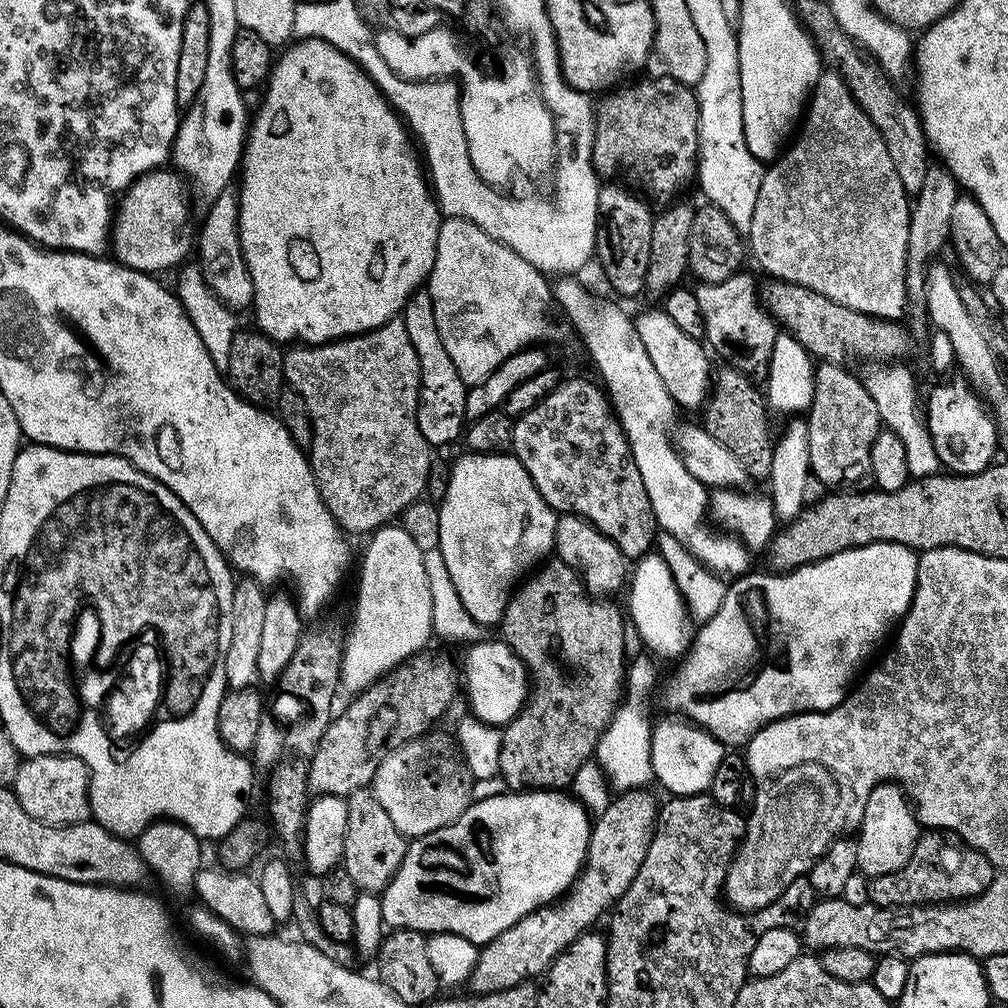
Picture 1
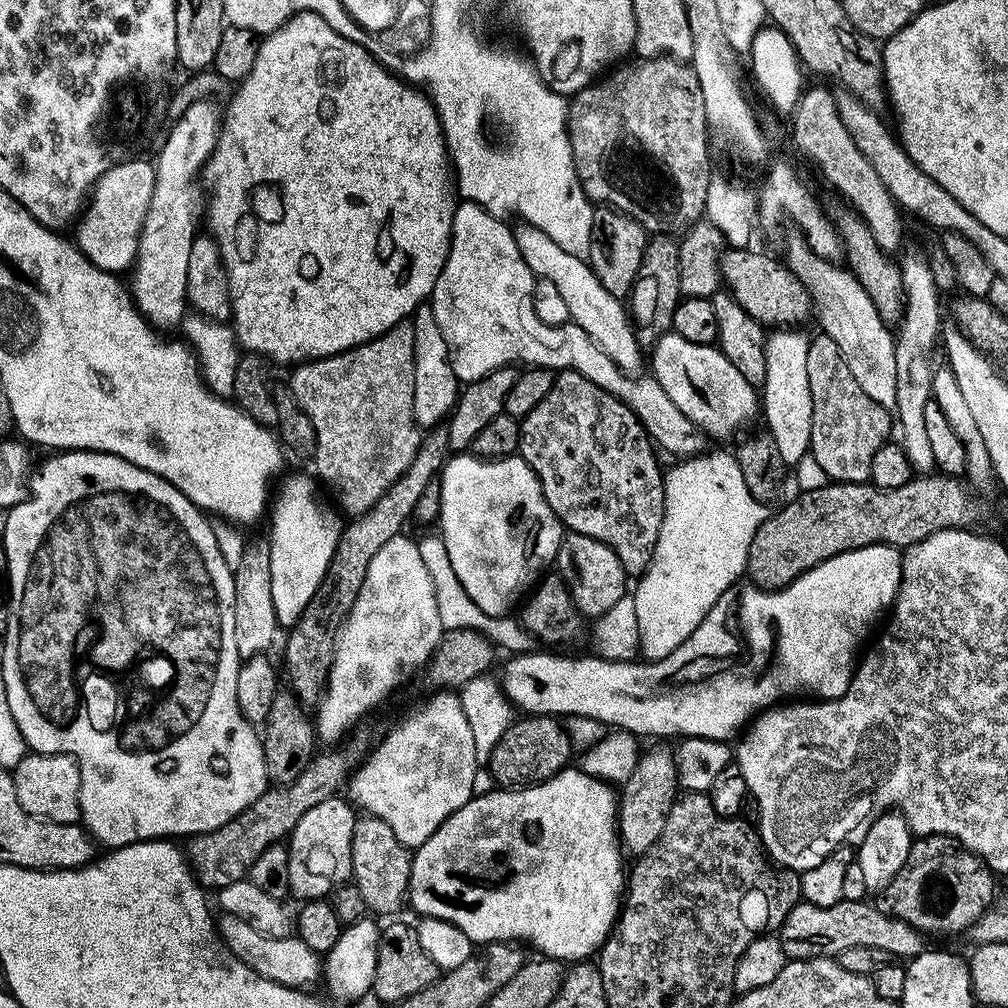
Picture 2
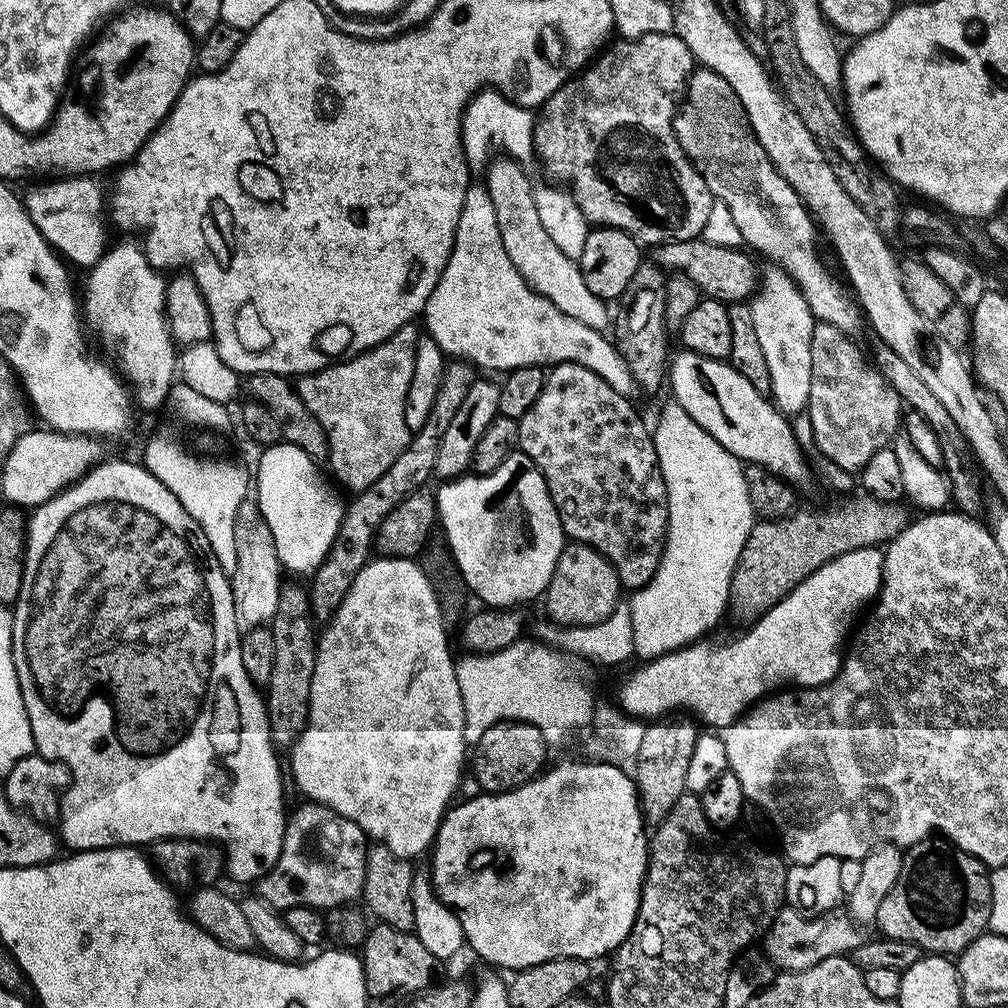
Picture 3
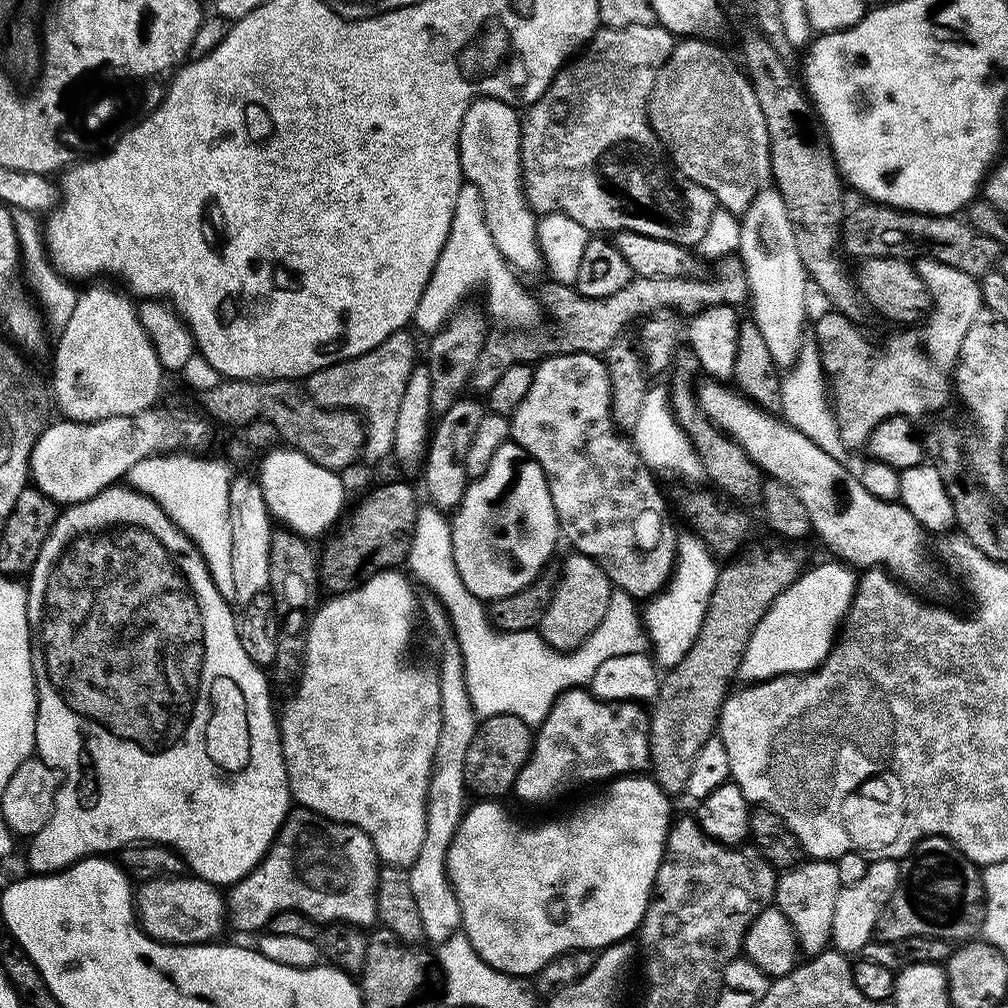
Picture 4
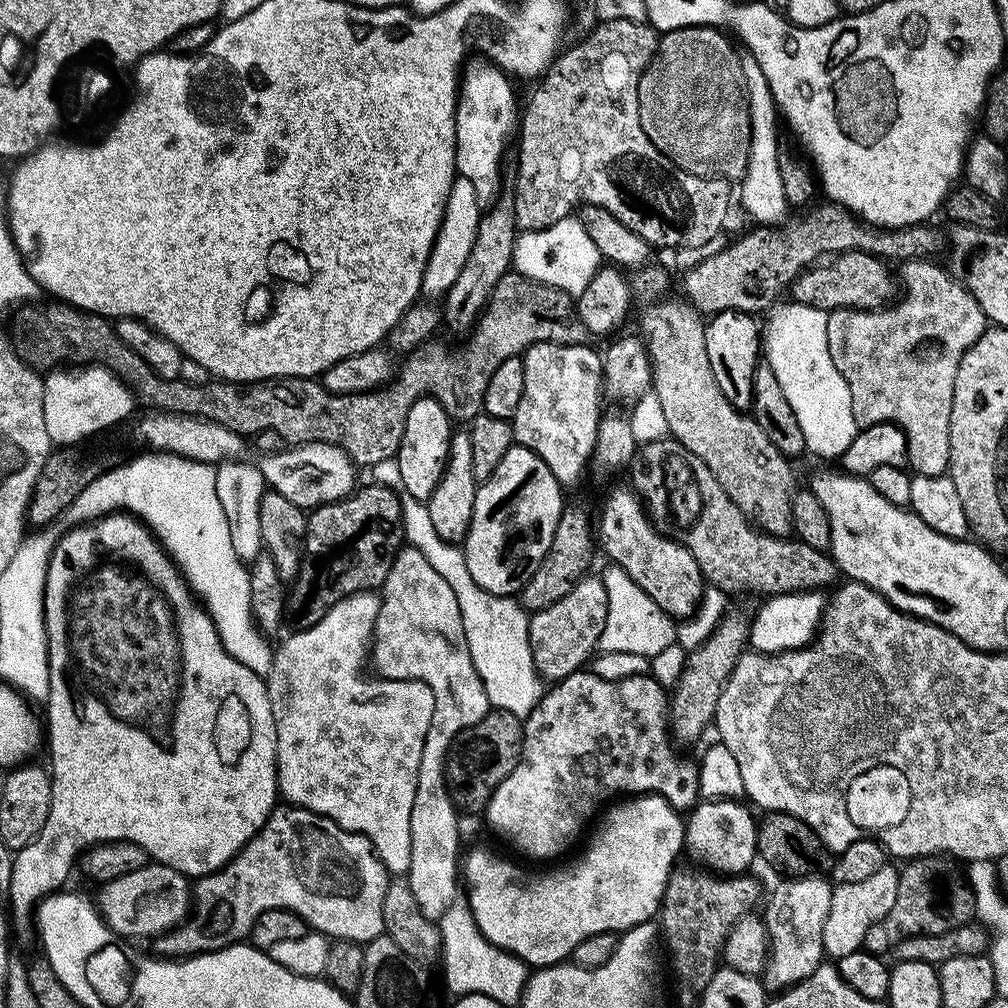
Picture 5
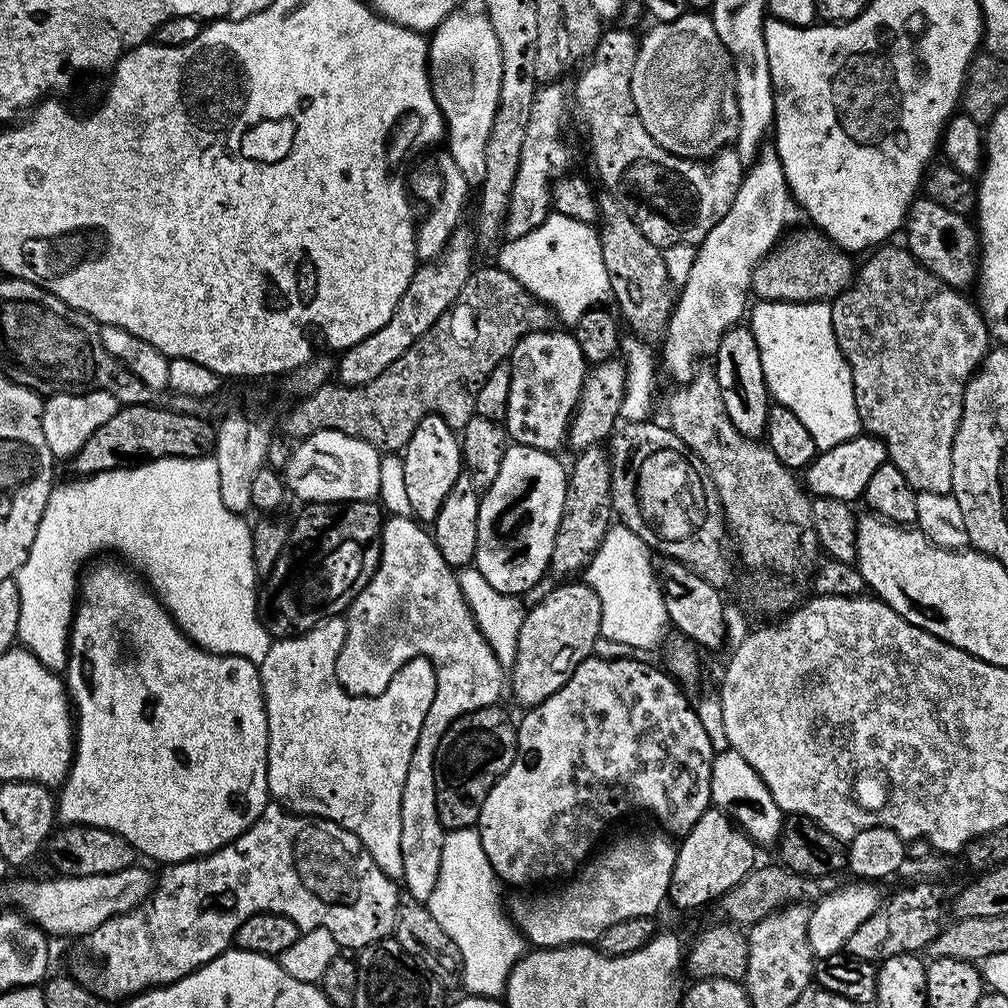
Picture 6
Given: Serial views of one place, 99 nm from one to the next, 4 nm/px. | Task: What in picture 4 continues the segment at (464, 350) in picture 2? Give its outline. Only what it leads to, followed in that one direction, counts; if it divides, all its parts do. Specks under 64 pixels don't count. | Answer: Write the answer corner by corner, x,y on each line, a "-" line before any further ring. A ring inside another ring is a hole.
464,183
458,190
458,202
454,202
454,218
450,222
446,246
442,246
442,254
434,266
434,274
422,298
418,298
418,310
414,310
412,315
415,331
431,334
443,328
453,312
467,301
464,299
479,288
484,288
484,296
488,299
487,315
504,327
501,329
532,330
536,319
542,316
542,308
537,297
533,293
531,296
516,279
518,276
512,265
504,261
502,254
498,254
494,238
490,238
490,229
486,227
482,210
482,194
478,194
478,186

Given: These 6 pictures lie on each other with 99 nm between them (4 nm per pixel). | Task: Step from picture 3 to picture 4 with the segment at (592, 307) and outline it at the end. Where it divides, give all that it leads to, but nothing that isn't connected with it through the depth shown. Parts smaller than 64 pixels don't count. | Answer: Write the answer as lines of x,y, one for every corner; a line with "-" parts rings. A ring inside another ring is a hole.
481,96
472,101
466,110
460,127
460,165
465,181
478,186
482,194
482,210
490,238
498,246
505,262
517,273
541,271
540,237
536,234
537,213
524,197
520,175
520,122
522,116
513,105

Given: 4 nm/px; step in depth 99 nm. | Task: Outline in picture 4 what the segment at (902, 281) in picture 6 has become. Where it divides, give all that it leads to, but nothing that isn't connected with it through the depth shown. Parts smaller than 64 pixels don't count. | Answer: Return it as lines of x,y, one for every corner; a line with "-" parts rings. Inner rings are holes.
929,256
915,261
915,265
932,296
932,310
922,324
925,353
908,330
894,333
884,348
879,348
836,311
828,310
816,320
814,343
820,351
838,430
849,450
863,449
872,431
886,418
917,418
938,411
947,402
948,392
950,396
950,373
960,358
962,338
966,338
966,330
981,319
984,293
977,277
962,274
962,270
946,266
946,262
934,262

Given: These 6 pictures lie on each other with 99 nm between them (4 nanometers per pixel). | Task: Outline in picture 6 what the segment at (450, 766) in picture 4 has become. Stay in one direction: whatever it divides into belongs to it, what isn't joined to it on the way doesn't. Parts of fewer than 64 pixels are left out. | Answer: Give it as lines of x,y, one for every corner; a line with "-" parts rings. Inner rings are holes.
389,515
385,519
382,538
380,539
380,564
376,567
376,572
370,578
368,585
353,598
352,603
348,606
346,613
346,638
342,642
342,650
338,654
338,662
336,663
338,682
351,696
377,696
382,694
382,690
386,690
386,686
390,686
394,674
398,674
398,670
402,670
402,666
406,666
406,662
410,662
416,656
425,656
434,666
436,671
436,693
434,694
434,702
430,702
430,710
426,714
426,722
422,722
422,734
418,734
418,742
414,746
414,754
410,754
410,770
406,774
406,786
402,786
402,884
406,889
407,895
413,896
415,900
426,902
438,883
442,846
446,833
446,829
444,829
442,822
438,818
436,783
434,782
434,766
436,765
438,742
442,738
442,734
446,734
446,730
459,716
465,716
466,713
473,712
479,708
491,708
499,701
496,699
499,698
500,691
503,688
505,691
506,688
506,668
505,665
501,664
499,658
496,657
496,652
489,644
488,637
481,632
480,625
476,623
476,617
472,614
472,607
468,605
464,591
460,588
457,573
442,558
442,554
438,554
438,546
432,541
429,529
423,523
413,519
412,516

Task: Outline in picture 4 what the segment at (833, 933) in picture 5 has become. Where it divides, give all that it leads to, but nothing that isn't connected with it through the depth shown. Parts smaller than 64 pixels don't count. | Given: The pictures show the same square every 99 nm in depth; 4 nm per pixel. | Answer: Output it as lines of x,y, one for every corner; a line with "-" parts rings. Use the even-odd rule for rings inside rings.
883,858
873,859
860,881
843,885
834,909
831,943
835,951
845,954
863,953
864,948
872,943
876,935
876,923
882,910
899,887
901,887
900,864
896,860

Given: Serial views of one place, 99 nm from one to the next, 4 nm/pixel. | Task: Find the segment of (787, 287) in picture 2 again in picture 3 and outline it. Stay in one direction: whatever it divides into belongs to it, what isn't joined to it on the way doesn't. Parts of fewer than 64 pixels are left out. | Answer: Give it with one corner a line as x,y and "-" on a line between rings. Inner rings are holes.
703,238
694,240
669,240
667,244
655,245
655,263
665,270
675,270
685,275
705,297
721,300
724,304
738,304
747,301
758,287
756,264
743,247
715,245

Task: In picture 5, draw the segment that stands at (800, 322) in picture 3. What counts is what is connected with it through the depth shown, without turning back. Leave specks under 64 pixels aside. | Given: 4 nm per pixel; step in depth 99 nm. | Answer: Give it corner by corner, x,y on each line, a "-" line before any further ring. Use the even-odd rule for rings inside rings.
741,55
744,85
748,91
748,109
750,110
750,154
748,165
738,184
738,200
744,203
744,208
756,219
760,226
780,226
785,223
790,212
790,205
783,192
782,174
778,170
778,154
782,144
776,141
776,120
778,109
770,94
770,86
766,82
766,74
762,74
762,66
753,56

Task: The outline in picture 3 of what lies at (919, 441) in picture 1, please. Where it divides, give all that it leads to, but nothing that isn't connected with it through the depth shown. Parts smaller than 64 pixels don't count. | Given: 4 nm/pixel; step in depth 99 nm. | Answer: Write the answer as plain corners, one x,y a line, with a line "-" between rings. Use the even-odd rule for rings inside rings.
697,67
689,75
682,103
672,119
672,128
682,150
688,155
688,161
696,167
698,174
702,174
713,197
729,208
743,243
753,253
762,252
769,256
775,267
784,270
799,286
819,323
829,324
855,337
860,322
862,326
860,305
845,281
824,265
820,248
816,245
818,228
812,213
805,208
790,182
778,174
766,150
762,150
746,118
746,110
742,110
742,102
738,102
738,94
730,90
726,78
714,74
709,68

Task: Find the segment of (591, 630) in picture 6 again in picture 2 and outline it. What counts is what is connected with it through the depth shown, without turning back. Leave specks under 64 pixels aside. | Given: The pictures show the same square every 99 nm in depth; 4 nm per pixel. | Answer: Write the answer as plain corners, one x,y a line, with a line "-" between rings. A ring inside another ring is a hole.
565,531
560,542
560,555
558,557
559,575
564,577
564,583
567,584
572,601
581,617
595,618
606,614
606,610
612,609
618,603
618,598
626,594
624,580
626,573
624,563
602,542
590,538
586,534

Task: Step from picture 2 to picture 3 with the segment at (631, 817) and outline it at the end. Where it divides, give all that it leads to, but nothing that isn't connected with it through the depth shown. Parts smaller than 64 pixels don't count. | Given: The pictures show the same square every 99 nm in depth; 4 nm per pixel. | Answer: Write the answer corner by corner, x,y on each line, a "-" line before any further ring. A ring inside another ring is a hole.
672,718
667,722
652,722
645,727
642,746
639,747
634,765
636,791
640,794
640,806
644,810
645,821
664,820
666,814
670,814
674,802
678,802
678,798
682,798
682,794
686,790
686,770
690,767
690,757
694,755
694,746
698,735
698,728
695,727
697,728
697,725
688,718

